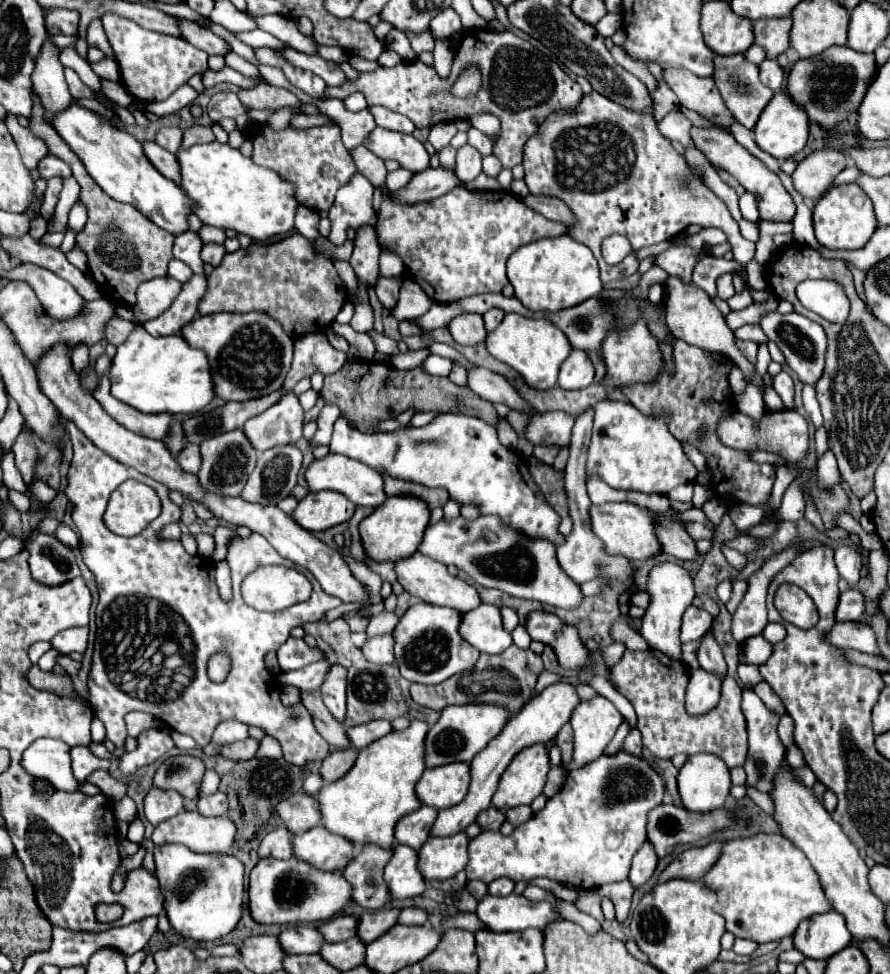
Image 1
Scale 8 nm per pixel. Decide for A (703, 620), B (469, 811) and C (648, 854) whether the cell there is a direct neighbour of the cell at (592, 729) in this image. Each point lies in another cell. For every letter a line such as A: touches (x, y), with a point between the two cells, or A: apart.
A: apart
B: touches (573, 711)
C: apart

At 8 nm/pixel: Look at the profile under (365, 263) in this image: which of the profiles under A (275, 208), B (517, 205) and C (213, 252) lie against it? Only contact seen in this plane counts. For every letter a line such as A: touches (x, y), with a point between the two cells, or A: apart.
A: apart
B: touches (376, 238)
C: apart

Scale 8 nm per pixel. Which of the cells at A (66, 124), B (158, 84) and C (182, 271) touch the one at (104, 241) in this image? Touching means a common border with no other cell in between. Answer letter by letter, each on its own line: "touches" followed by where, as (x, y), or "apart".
A: touches (102, 188)
B: apart
C: touches (167, 265)

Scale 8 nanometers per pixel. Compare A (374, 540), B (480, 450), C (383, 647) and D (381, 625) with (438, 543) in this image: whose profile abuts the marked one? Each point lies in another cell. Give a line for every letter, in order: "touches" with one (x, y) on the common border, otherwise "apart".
A: touches (422, 537)
B: touches (518, 529)
C: apart
D: apart

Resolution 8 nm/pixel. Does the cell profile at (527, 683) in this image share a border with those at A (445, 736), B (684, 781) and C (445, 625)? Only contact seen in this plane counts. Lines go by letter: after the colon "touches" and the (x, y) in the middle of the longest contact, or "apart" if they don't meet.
A: touches (478, 703)
B: apart
C: touches (450, 676)

